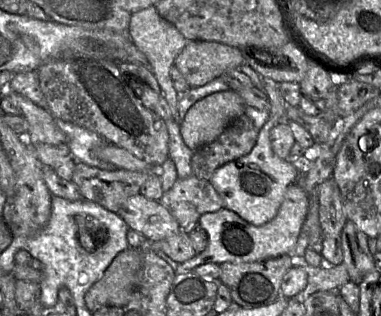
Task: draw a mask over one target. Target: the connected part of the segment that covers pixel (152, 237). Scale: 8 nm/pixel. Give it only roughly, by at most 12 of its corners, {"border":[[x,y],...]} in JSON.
{"border":[[128,198],[117,214],[149,242],[181,228],[160,201]]}

